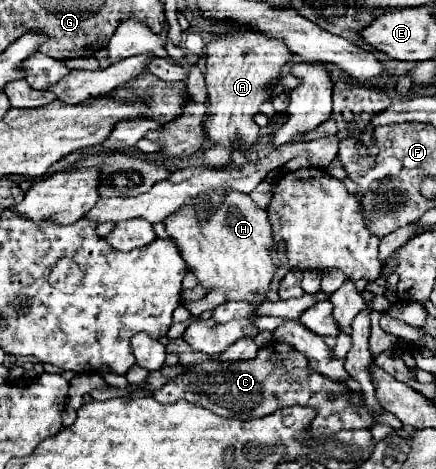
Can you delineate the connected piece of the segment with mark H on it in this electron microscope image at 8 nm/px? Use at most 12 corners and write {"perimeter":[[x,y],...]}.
{"perimeter":[[227,192],[207,220],[163,224],[199,284],[191,316],[265,300],[277,270],[267,212]]}

